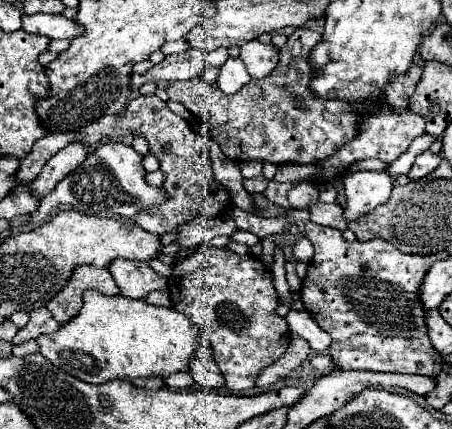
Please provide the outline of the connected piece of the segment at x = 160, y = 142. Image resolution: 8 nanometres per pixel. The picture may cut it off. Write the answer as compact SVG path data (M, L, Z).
M155 94L146 97L140 95L130 101L127 112L123 117L119 115L105 115L99 121L95 121L91 127L85 127L77 133L55 133L55 135L45 135L39 141L35 141L33 149L25 155L25 159L19 161L17 169L17 181L31 183L43 165L65 145L73 141L85 141L87 145L97 145L103 139L109 137L121 137L125 133L139 133L147 137L149 141L149 151L157 155L161 163L161 171L165 173L165 183L163 189L167 191L169 199L153 209L147 209L143 213L137 213L135 223L143 227L145 231L153 235L165 235L169 231L175 231L179 225L203 217L203 219L213 219L213 217L227 217L227 205L229 205L229 193L221 189L221 185L215 181L213 171L211 171L211 157L209 157L209 137L203 133L195 133L183 117L177 117L175 113L169 111L167 103L161 101Z

